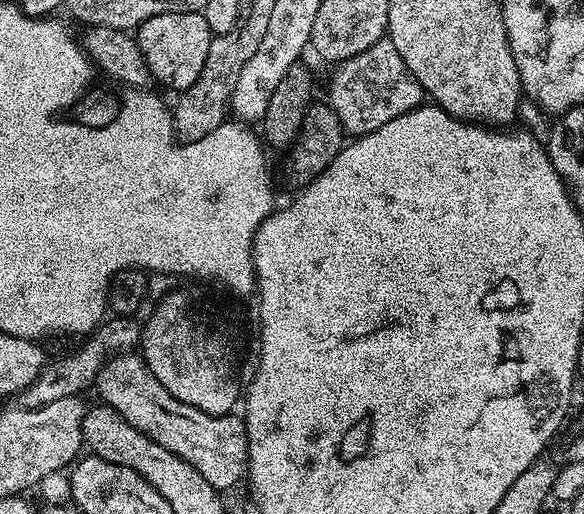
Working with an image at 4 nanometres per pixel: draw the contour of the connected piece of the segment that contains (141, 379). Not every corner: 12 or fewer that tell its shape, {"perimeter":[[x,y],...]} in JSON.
{"perimeter":[[143,355],[96,375],[99,399],[217,492],[248,467],[239,415],[178,402]]}

